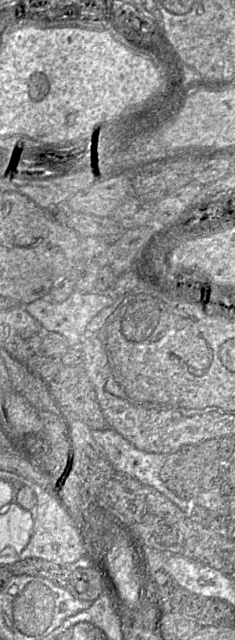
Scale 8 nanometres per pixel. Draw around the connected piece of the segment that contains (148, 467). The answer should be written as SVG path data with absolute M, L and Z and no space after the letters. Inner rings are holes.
M112 428L92 430L92 436L104 449L107 460L116 471L153 487L190 517L194 501L179 498L160 479L159 473L166 455L139 450Z

